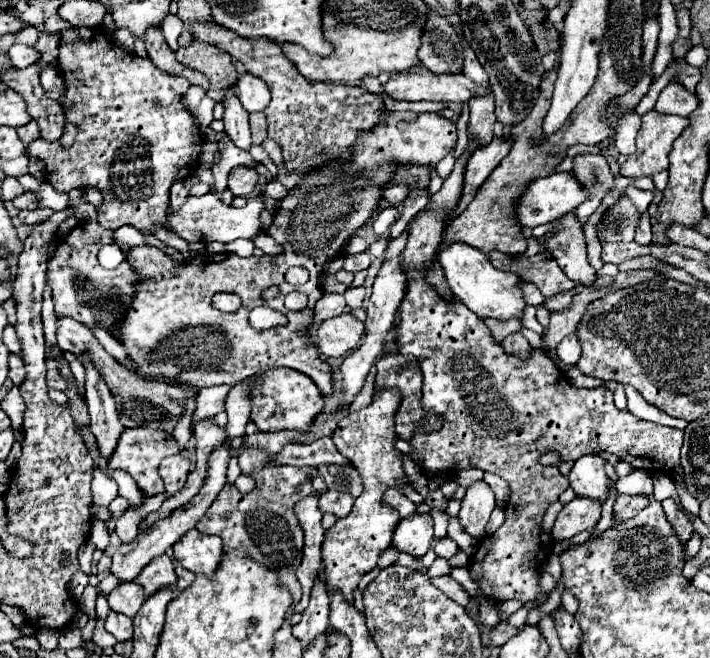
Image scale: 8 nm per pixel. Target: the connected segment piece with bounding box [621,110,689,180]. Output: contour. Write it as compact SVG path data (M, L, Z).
M655 110L647 112L637 136L637 150L621 166L621 176L635 180L667 170L671 146L687 126L687 118L659 114Z

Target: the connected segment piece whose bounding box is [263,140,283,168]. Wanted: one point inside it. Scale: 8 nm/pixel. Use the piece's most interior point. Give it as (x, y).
(274, 151)

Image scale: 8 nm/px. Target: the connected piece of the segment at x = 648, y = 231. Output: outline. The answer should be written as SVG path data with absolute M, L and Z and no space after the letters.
M645 211L640 218L639 224L636 228L634 240L641 245L648 245L651 243L653 237L652 226L650 223L650 216L648 211Z

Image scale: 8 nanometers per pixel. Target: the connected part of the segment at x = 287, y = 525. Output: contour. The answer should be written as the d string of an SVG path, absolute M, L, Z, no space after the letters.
M245 448L243 454L247 456L239 456L239 466L243 468L243 474L253 474L257 482L255 490L249 494L241 494L235 486L225 486L219 492L217 500L203 514L203 518L197 522L197 530L203 534L223 536L221 540L223 540L225 552L233 548L243 548L257 562L275 570L279 574L281 584L287 590L291 590L296 600L289 607L289 616L291 616L293 608L301 598L301 586L297 584L295 570L301 564L301 552L303 552L303 532L301 532L301 526L297 526L297 516L293 508L301 498L313 492L319 492L317 496L321 496L327 490L327 486L321 480L319 472L311 466L297 468L297 466L269 464L271 456L259 448Z

